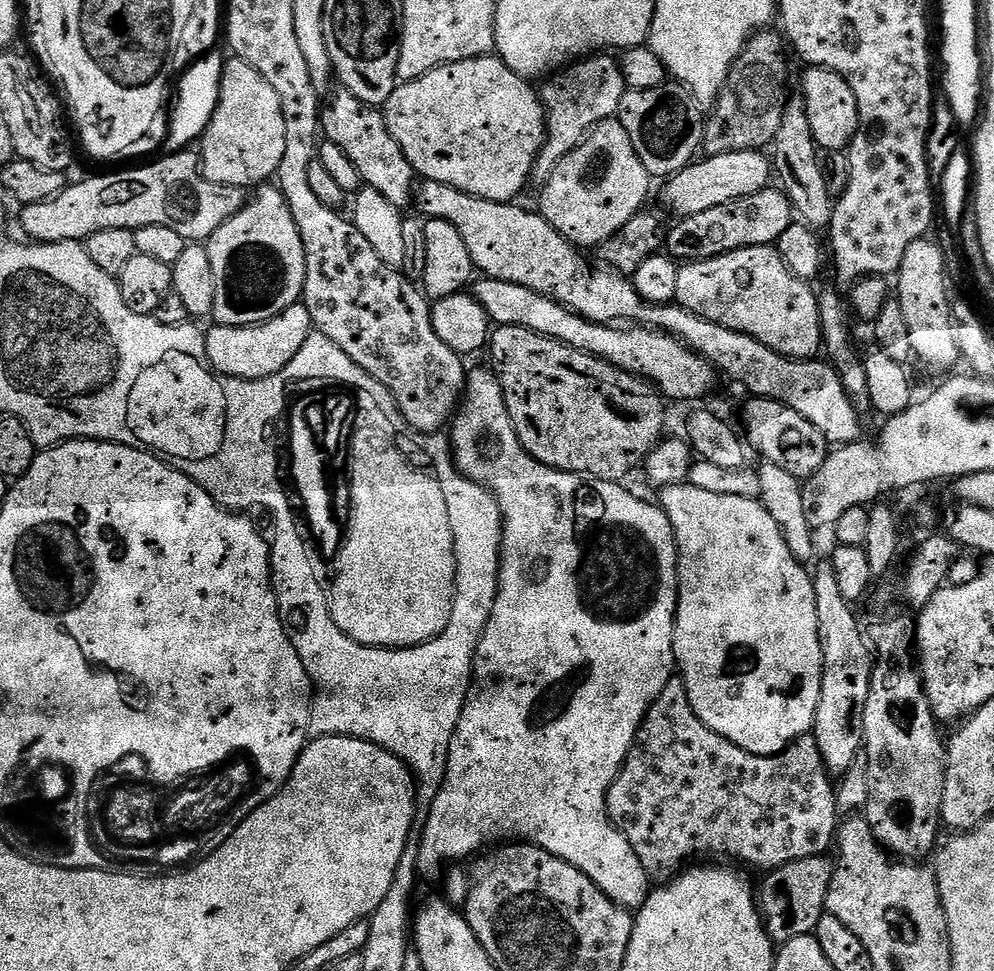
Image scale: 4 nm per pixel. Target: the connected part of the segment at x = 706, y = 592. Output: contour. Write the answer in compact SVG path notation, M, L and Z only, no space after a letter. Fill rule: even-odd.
M692 483L667 484L658 492L658 503L664 509L666 518L670 518L670 526L674 526L676 535L676 569L680 579L680 597L676 603L676 633L672 643L672 652L676 656L675 667L684 680L694 714L698 714L698 718L702 718L702 722L706 722L710 730L722 734L722 738L734 742L734 746L750 754L776 756L795 744L801 736L811 733L818 710L818 698L822 694L824 655L818 638L818 605L814 602L813 573L805 565L799 564L794 554L790 554L790 546L786 546L786 538L778 522L770 518L759 499L731 496L728 492L711 492L708 488L699 488Z

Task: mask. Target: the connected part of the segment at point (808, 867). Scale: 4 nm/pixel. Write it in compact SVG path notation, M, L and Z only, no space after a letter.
M827 855L802 858L781 868L771 869L755 893L760 919L773 945L779 946L794 938L811 936L818 922L826 915L828 891L832 881L833 861Z

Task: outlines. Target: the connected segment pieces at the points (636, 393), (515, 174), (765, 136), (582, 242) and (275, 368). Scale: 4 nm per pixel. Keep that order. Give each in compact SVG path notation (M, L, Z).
M499 326L490 336L490 353L492 352L491 367L494 369L496 378L502 386L504 405L512 419L514 430L522 442L525 452L531 454L539 464L545 464L551 468L557 468L560 472L576 472L580 476L590 476L593 480L610 480L613 482L623 481L623 476L628 476L636 467L643 465L652 449L661 443L664 432L664 404L665 397L661 396L647 380L641 380L639 376L623 372L613 364L605 360L599 360L589 352L579 352L570 346L566 346L557 340L546 338L542 334L534 334L525 328L518 326Z
M495 54L479 56L478 58L466 58L462 62L454 62L453 64L443 64L426 74L422 74L422 78L403 81L396 87L388 103L383 105L382 111L384 121L388 124L394 142L402 150L402 154L406 154L406 158L416 172L417 177L442 182L446 186L454 186L460 192L465 192L471 196L481 196L487 200L497 200L503 204L515 201L517 199L516 195L527 184L530 184L532 168L536 164L536 157L540 154L540 147L544 145L546 135L546 117L544 115L544 106L540 103L539 91L523 76L514 74L514 70L510 70L510 66L506 66L506 62L502 62L499 56Z
M761 30L745 44L740 56L732 63L732 71L728 74L728 83L722 89L716 109L713 110L704 122L705 149L717 152L750 152L764 150L775 141L778 134L778 126L782 124L782 114L787 107L790 93L784 87L788 84L788 60L784 57L786 52L786 40L779 31Z
M619 119L603 120L554 166L548 181L539 189L538 211L562 238L581 250L596 250L642 211L652 184L653 177L642 166L642 158L634 154L630 134L626 134Z
M297 302L294 306L290 306L281 316L275 316L273 320L267 320L264 324L251 324L245 328L239 328L238 326L226 326L225 324L219 326L212 326L212 329L207 329L204 337L204 354L208 357L208 363L213 372L222 376L233 376L239 380L261 380L267 376L273 376L278 374L282 369L289 364L294 358L294 354L298 354L298 350L302 350L302 346L306 346L306 338L310 338L313 334L312 319L308 311L304 309L303 303Z

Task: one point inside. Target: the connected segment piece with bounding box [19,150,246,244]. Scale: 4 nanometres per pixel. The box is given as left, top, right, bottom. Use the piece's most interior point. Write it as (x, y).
(173, 192)

